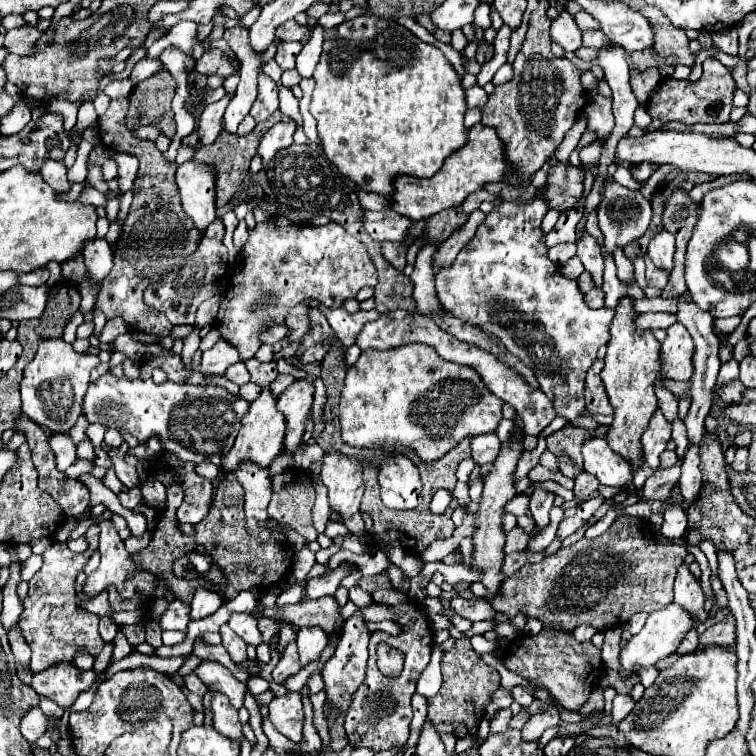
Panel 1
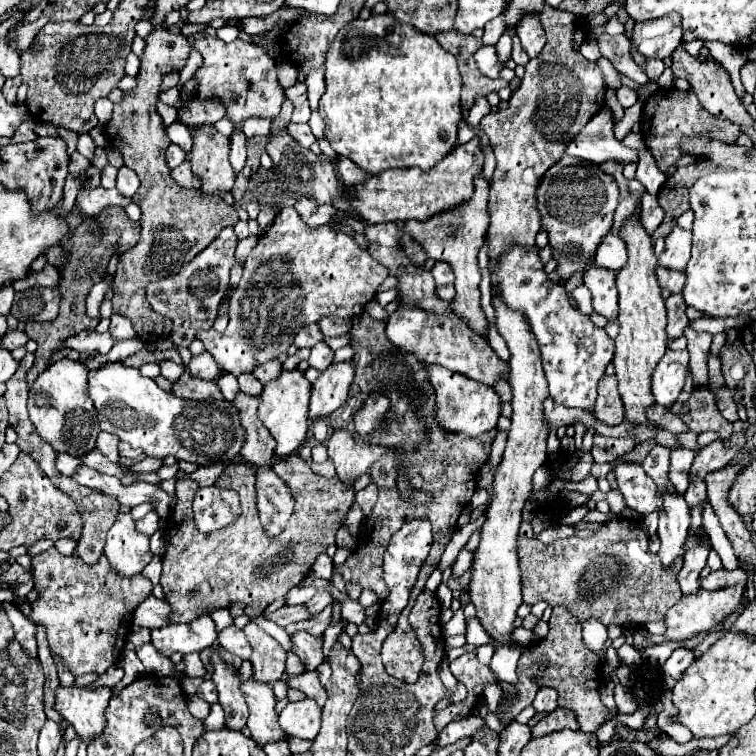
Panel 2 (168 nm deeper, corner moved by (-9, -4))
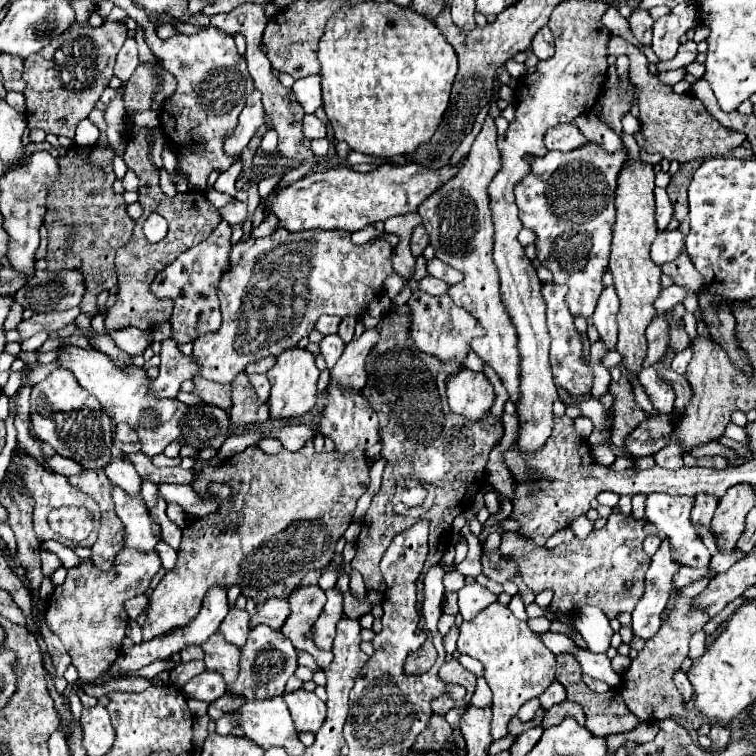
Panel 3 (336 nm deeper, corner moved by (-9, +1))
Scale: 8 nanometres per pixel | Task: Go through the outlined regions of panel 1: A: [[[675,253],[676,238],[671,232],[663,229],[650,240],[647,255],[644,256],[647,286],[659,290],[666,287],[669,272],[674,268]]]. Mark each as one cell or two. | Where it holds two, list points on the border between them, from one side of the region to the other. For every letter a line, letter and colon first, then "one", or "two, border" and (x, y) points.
A: two, border (647, 254), (657, 267), (664, 269), (668, 273)

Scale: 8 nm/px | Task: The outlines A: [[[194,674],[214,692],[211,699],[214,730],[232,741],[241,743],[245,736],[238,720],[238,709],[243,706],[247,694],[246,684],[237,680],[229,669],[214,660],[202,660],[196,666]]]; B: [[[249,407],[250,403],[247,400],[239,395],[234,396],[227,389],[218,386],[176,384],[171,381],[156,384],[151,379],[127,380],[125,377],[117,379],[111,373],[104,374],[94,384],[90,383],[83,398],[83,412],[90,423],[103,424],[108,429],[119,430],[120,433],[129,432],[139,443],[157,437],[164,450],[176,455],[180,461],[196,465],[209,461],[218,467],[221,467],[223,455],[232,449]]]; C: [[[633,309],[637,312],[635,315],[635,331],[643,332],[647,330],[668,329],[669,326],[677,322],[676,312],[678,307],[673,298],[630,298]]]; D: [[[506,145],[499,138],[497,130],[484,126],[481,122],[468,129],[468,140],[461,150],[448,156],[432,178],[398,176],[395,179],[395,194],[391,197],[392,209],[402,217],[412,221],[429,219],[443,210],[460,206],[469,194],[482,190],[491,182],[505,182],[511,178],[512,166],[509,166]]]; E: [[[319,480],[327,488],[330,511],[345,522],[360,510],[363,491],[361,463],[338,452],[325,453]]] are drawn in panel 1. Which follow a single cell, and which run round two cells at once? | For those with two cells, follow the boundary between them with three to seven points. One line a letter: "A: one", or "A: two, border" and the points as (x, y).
A: two, border (214, 692), (218, 690), (222, 693), (237, 710)
B: one
C: two, border (637, 313), (644, 311), (667, 311), (674, 315)
D: one
E: one

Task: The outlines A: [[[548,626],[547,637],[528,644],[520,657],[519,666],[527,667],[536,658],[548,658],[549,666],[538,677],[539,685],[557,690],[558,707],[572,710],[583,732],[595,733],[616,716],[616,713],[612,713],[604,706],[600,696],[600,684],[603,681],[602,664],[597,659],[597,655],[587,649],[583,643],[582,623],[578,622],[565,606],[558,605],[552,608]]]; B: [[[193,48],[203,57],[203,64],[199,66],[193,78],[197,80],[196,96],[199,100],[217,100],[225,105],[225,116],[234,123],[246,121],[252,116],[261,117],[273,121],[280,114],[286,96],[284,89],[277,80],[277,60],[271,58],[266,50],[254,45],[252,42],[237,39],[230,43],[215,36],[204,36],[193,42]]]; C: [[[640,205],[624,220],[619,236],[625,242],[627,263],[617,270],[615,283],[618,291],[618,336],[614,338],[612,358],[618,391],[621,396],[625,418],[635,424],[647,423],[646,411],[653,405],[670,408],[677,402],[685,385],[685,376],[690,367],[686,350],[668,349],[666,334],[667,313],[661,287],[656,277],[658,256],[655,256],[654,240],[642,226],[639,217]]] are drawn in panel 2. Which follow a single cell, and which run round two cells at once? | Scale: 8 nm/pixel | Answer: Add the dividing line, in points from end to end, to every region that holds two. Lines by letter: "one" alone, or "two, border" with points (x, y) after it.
A: one
B: one
C: two, border (667, 348), (650, 374), (650, 391), (656, 404)

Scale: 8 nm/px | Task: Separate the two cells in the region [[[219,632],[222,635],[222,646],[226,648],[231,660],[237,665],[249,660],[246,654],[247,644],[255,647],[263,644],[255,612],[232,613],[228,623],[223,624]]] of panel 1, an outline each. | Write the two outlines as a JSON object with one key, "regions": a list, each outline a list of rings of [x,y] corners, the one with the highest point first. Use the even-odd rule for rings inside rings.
{"regions":[[[[255,612],[232,613],[228,620],[228,626],[230,626],[233,633],[237,634],[237,637],[239,637],[241,641],[255,647],[258,647],[258,644],[263,644],[259,625],[257,625]]],[[[228,623],[223,624],[220,627],[219,632],[222,635],[222,646],[226,648],[233,662],[238,665],[242,664],[243,662],[246,662],[246,660],[249,660],[246,654],[247,643],[241,641],[241,639],[237,637],[237,634],[233,633],[233,631],[230,629],[230,626],[228,626]]]]}

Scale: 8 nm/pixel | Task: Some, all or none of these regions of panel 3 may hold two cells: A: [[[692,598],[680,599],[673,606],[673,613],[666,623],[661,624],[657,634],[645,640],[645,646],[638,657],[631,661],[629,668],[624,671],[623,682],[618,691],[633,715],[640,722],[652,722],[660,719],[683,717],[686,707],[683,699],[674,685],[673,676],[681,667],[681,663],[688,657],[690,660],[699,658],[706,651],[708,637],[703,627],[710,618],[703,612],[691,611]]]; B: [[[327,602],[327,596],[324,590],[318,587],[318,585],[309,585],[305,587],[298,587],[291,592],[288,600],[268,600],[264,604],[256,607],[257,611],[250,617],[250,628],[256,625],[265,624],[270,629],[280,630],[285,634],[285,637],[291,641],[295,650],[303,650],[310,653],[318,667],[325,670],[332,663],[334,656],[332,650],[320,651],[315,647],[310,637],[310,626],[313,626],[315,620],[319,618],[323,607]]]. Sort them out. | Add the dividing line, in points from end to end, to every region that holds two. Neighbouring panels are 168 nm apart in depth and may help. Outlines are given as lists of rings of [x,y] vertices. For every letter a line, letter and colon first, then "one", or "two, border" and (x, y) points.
A: two, border (701, 631), (698, 630), (690, 638), (688, 656)
B: two, border (288, 599), (290, 612), (280, 626), (280, 630)

